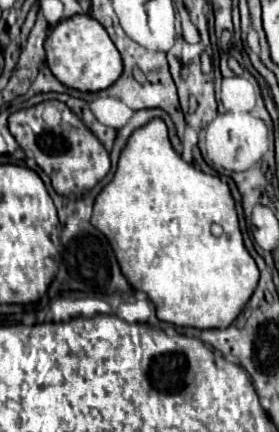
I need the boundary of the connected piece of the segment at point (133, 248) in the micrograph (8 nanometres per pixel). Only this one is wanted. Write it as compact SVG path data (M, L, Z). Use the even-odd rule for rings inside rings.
M152 120L148 122L146 126L142 126L140 130L136 130L132 134L132 138L128 140L128 146L122 150L120 154L120 162L118 162L118 170L112 178L112 182L108 186L104 186L104 190L98 194L96 202L94 202L94 214L92 214L92 224L108 238L116 258L118 258L118 264L122 268L122 274L128 278L128 282L132 284L134 290L142 290L148 294L148 298L152 300L152 304L156 306L156 316L164 322L170 322L170 324L176 324L176 326L192 326L192 328L228 328L234 318L242 312L242 308L246 306L248 298L252 296L256 284L258 284L258 266L254 262L254 258L248 254L248 250L244 248L244 242L242 242L242 232L240 232L240 226L238 226L238 216L236 216L236 210L234 210L234 200L232 200L232 194L230 194L230 188L228 184L224 184L218 176L212 176L212 174L204 174L198 166L194 164L188 164L180 158L180 154L174 152L170 140L168 140L168 128L162 120ZM210 224L220 224L224 228L224 234L222 236L212 236L210 232Z

